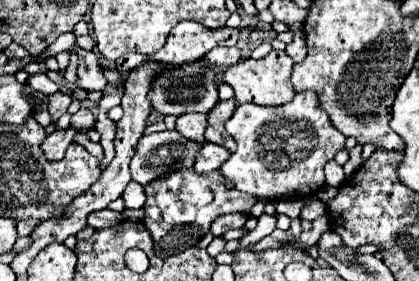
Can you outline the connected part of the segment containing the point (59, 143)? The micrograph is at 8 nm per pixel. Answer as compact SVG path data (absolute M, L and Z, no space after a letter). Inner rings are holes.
M67 127L67 129L59 129L59 131L53 131L51 135L47 135L47 139L43 141L43 151L47 155L47 159L51 161L59 161L63 159L67 147L73 143L73 139L81 135L79 129L73 129L73 127Z

